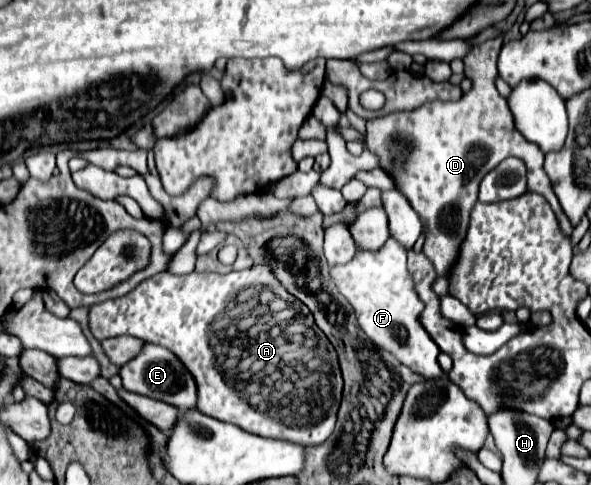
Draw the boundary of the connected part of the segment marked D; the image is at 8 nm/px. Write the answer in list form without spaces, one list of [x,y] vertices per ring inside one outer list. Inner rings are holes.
[[[503,37],[489,39],[463,59],[465,75],[469,75],[473,87],[459,101],[431,101],[413,111],[389,113],[367,121],[365,145],[379,155],[381,167],[395,177],[397,189],[421,215],[425,233],[423,253],[433,261],[441,277],[447,277],[459,259],[459,245],[467,235],[481,179],[507,157],[521,157],[525,161],[527,191],[539,193],[549,201],[564,235],[570,236],[573,232],[553,193],[551,179],[543,169],[543,151],[517,131],[507,99],[503,99],[495,87],[501,45]]]

